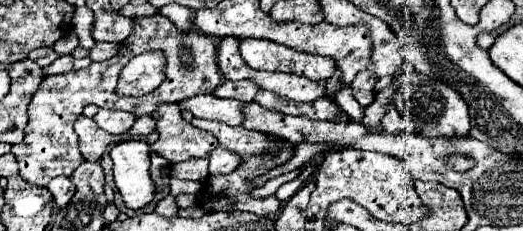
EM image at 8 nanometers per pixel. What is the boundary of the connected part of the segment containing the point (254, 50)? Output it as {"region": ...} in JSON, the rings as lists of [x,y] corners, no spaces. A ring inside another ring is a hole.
{"region":[[[243,39],[239,49],[245,63],[251,69],[259,69],[259,71],[297,73],[311,81],[327,79],[331,77],[331,71],[335,71],[335,61],[327,57],[305,55],[295,49],[287,49],[283,45],[275,45],[271,41]]]}

